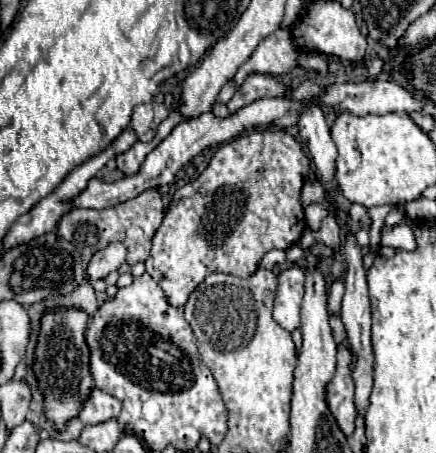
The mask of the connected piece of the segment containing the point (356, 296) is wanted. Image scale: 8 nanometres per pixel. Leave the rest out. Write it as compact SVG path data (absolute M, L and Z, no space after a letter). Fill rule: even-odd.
M347 230L345 236L345 262L347 262L347 272L345 272L345 296L341 304L341 320L347 330L347 340L349 340L349 350L353 352L353 382L355 382L355 408L359 416L365 416L365 410L369 406L369 394L373 388L373 350L371 350L371 304L369 304L369 294L367 294L367 274L363 268L363 254L361 246L357 246L353 232Z

